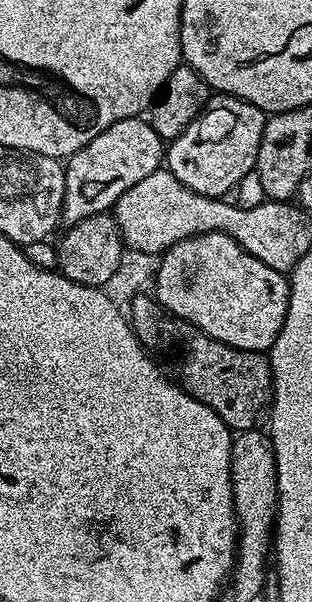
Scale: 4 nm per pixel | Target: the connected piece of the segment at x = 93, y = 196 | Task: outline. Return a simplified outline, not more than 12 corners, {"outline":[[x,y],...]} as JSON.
{"outline":[[144,116],[64,162],[66,226],[112,210],[163,165]]}

